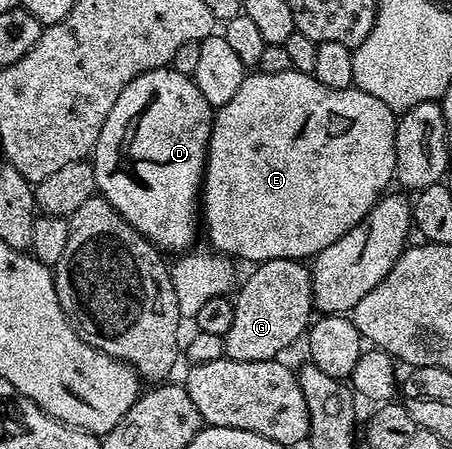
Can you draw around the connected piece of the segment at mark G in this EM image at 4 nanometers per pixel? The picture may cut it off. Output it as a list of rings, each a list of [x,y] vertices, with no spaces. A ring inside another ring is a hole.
[[[266,260],[253,268],[256,269],[245,280],[243,277],[235,293],[234,323],[223,337],[225,357],[238,362],[277,359],[283,348],[290,347],[299,336],[301,339],[307,333],[314,319],[312,274],[307,263]]]

